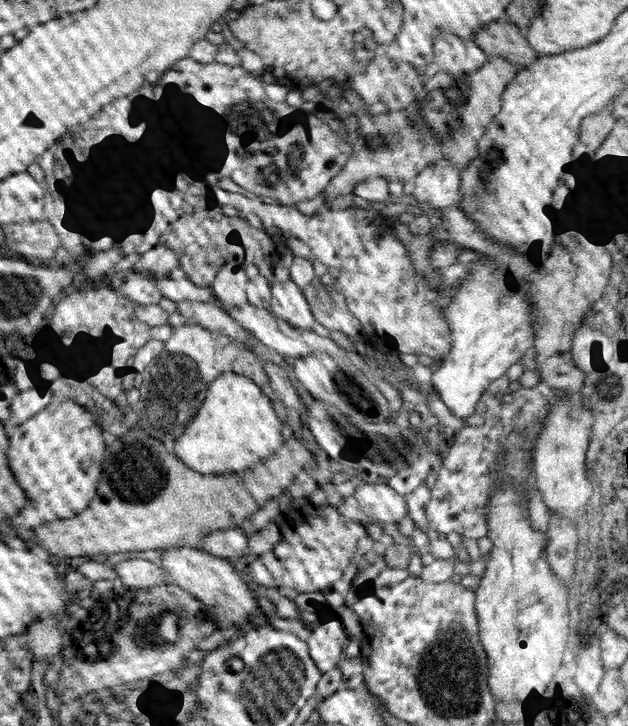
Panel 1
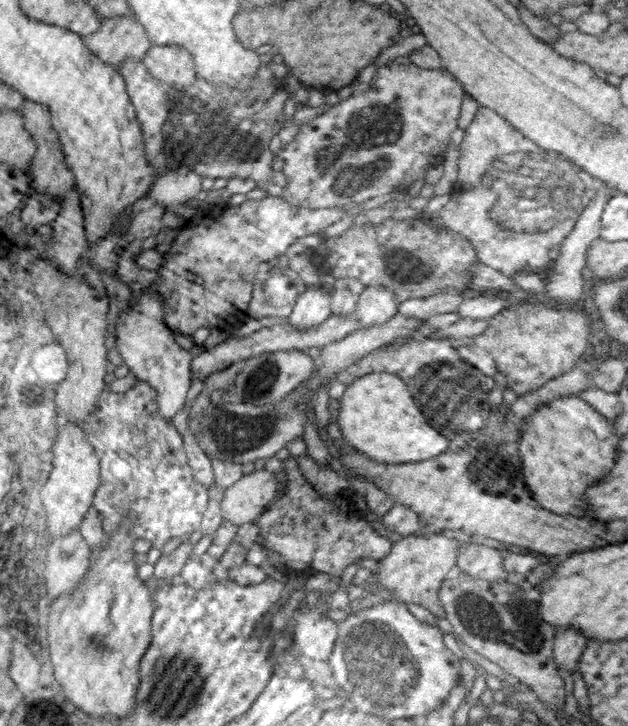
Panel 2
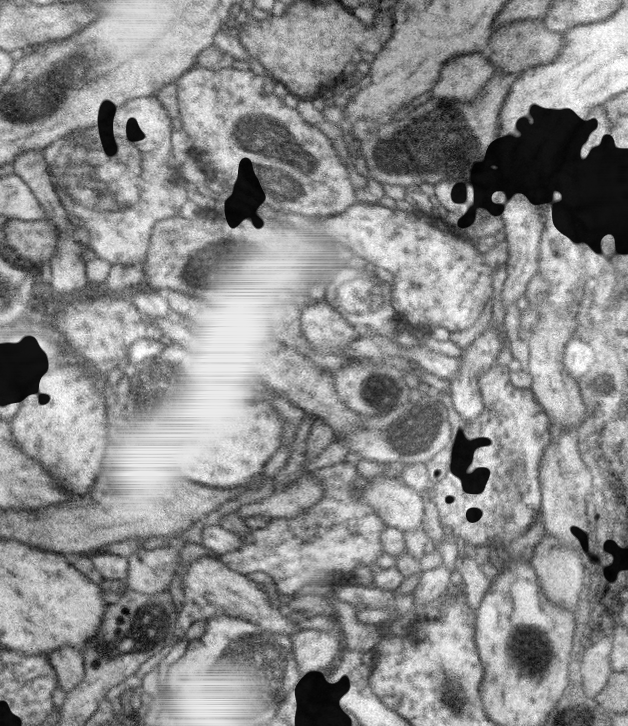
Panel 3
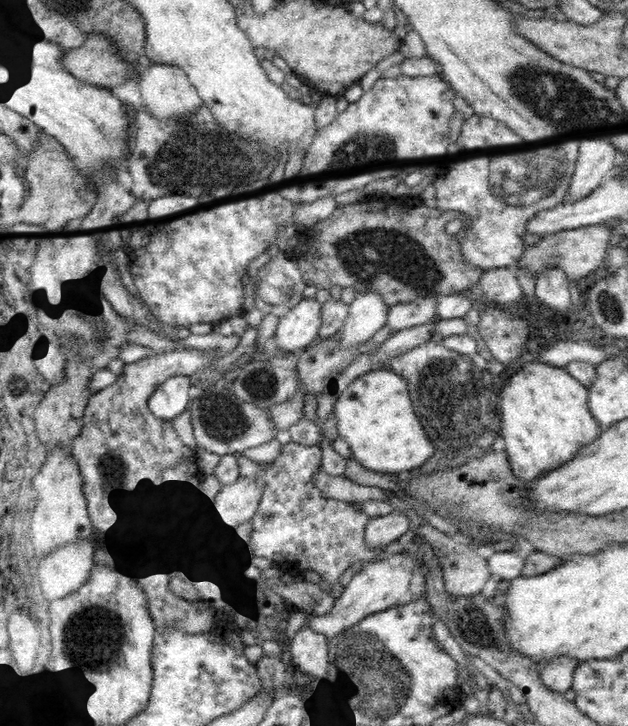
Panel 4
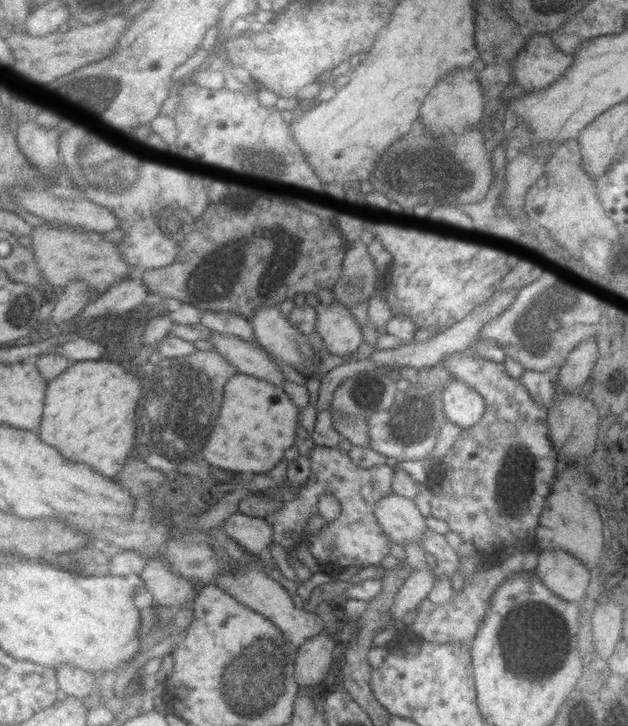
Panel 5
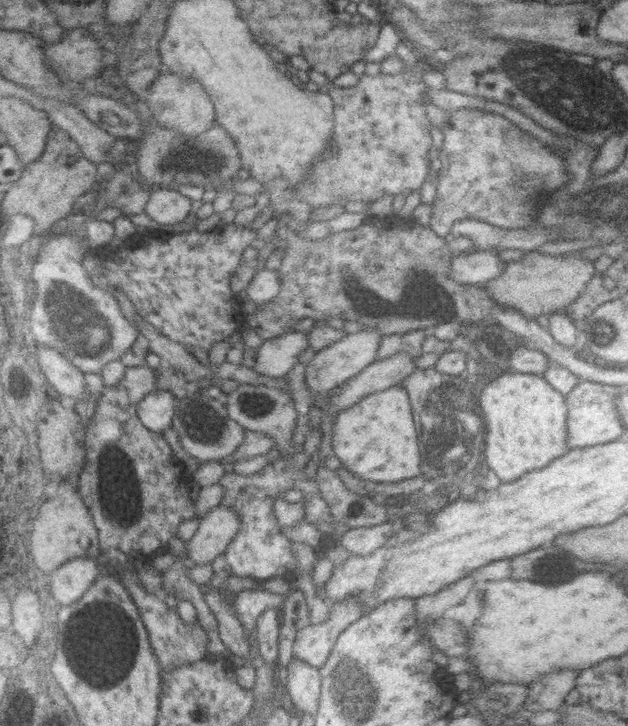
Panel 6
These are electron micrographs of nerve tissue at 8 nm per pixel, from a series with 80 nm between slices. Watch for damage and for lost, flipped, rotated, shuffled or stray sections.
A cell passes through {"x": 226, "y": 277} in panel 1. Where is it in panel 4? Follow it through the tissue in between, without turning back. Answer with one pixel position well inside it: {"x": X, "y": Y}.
{"x": 368, "y": 313}

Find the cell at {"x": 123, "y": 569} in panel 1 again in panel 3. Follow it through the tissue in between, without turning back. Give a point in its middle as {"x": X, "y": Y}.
{"x": 146, "y": 572}

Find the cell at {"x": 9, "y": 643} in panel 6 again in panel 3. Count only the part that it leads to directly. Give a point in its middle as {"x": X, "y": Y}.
{"x": 615, "y": 699}

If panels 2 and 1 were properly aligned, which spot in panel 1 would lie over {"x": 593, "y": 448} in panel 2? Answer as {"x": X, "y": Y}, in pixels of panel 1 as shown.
{"x": 38, "y": 446}

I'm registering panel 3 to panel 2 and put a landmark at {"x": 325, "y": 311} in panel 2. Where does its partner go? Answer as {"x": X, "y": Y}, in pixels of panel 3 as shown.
{"x": 301, "y": 318}

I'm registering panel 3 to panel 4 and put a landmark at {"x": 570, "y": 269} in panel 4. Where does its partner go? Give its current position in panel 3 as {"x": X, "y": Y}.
{"x": 51, "y": 262}

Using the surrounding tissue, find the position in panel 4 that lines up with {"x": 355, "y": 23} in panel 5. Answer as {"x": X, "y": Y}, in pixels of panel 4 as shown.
{"x": 268, "y": 21}

